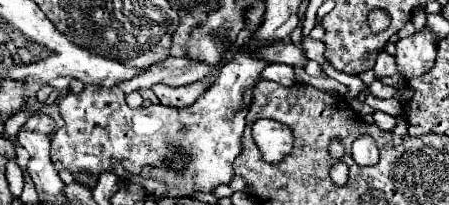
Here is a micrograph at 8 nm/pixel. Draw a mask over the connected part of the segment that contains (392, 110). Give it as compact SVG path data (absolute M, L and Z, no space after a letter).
M368 94L366 102L369 106L373 107L375 110L384 111L389 115L396 116L402 111L402 106L396 98L391 98L389 100L378 99L372 94Z

